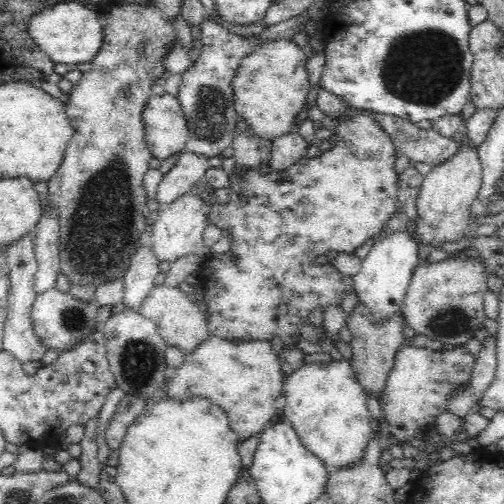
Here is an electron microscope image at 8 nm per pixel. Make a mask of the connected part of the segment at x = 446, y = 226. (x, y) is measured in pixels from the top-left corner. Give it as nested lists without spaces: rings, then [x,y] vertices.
[[[459,144],[458,152],[450,158],[443,161],[442,164],[435,165],[434,168],[423,177],[419,193],[416,199],[416,218],[411,222],[411,229],[420,250],[420,255],[424,259],[434,248],[442,249],[443,244],[454,244],[462,240],[470,226],[470,208],[481,189],[483,181],[481,162],[479,161],[477,151],[472,151],[466,146]]]

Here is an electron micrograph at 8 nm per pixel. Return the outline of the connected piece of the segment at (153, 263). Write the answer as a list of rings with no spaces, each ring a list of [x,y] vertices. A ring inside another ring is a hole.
[[[140,245],[131,253],[123,281],[123,301],[125,309],[140,314],[140,306],[146,301],[148,293],[154,287],[153,280],[158,276],[159,260],[152,253],[152,248]]]

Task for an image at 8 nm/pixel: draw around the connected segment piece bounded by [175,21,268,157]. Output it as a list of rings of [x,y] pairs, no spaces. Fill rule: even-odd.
[[[202,21],[200,42],[202,45],[200,54],[193,60],[190,68],[180,75],[180,84],[176,91],[175,97],[181,105],[182,112],[184,112],[186,124],[188,127],[186,148],[184,150],[190,151],[199,155],[220,156],[221,152],[231,146],[234,140],[236,131],[236,123],[239,114],[236,112],[234,105],[234,93],[231,81],[234,80],[235,72],[242,64],[243,57],[254,49],[258,49],[266,44],[268,40],[250,35],[243,37],[235,33],[230,33],[224,29],[222,25],[214,23],[213,21]]]

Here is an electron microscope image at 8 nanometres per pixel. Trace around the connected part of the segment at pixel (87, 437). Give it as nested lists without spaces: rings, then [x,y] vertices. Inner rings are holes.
[[[97,419],[88,420],[84,424],[84,436],[78,444],[81,447],[81,453],[78,457],[80,463],[80,472],[75,476],[76,481],[92,489],[96,489],[100,478],[100,462],[98,461],[98,442],[96,442]]]

